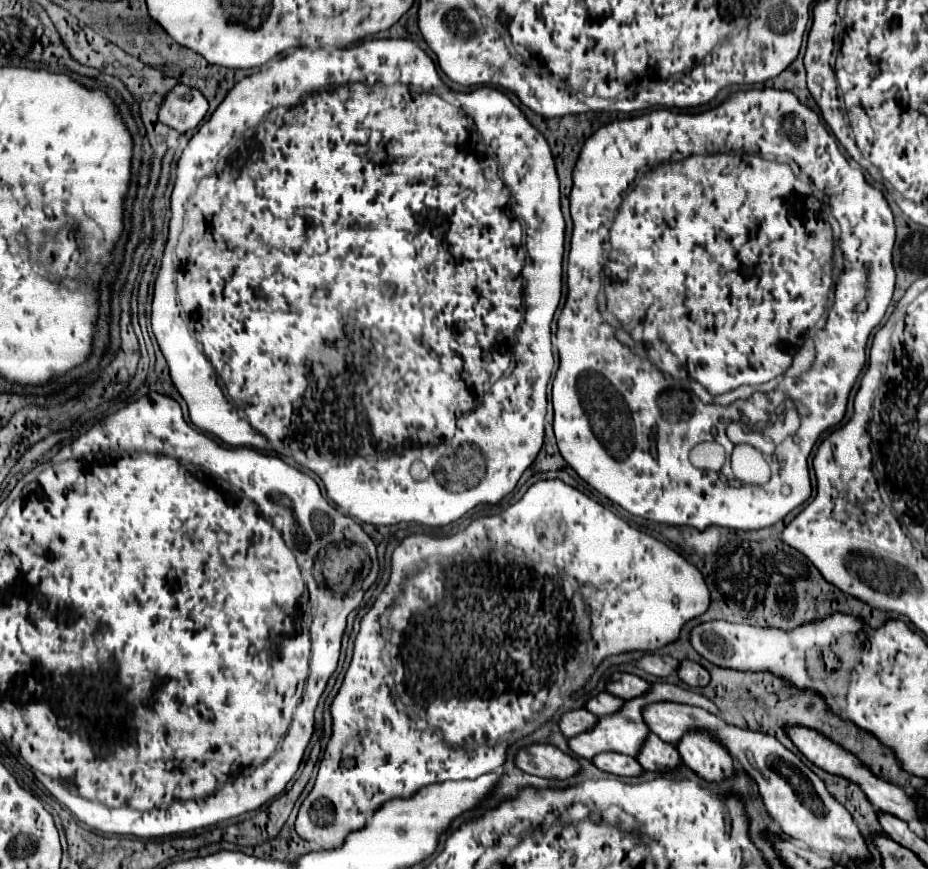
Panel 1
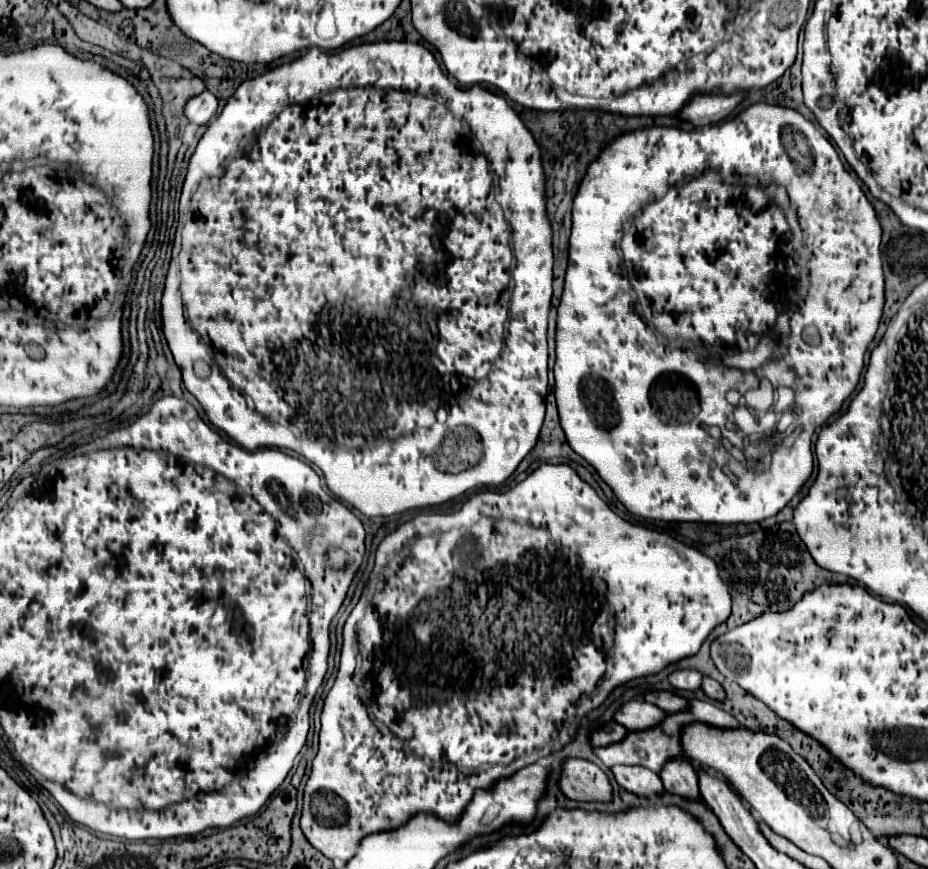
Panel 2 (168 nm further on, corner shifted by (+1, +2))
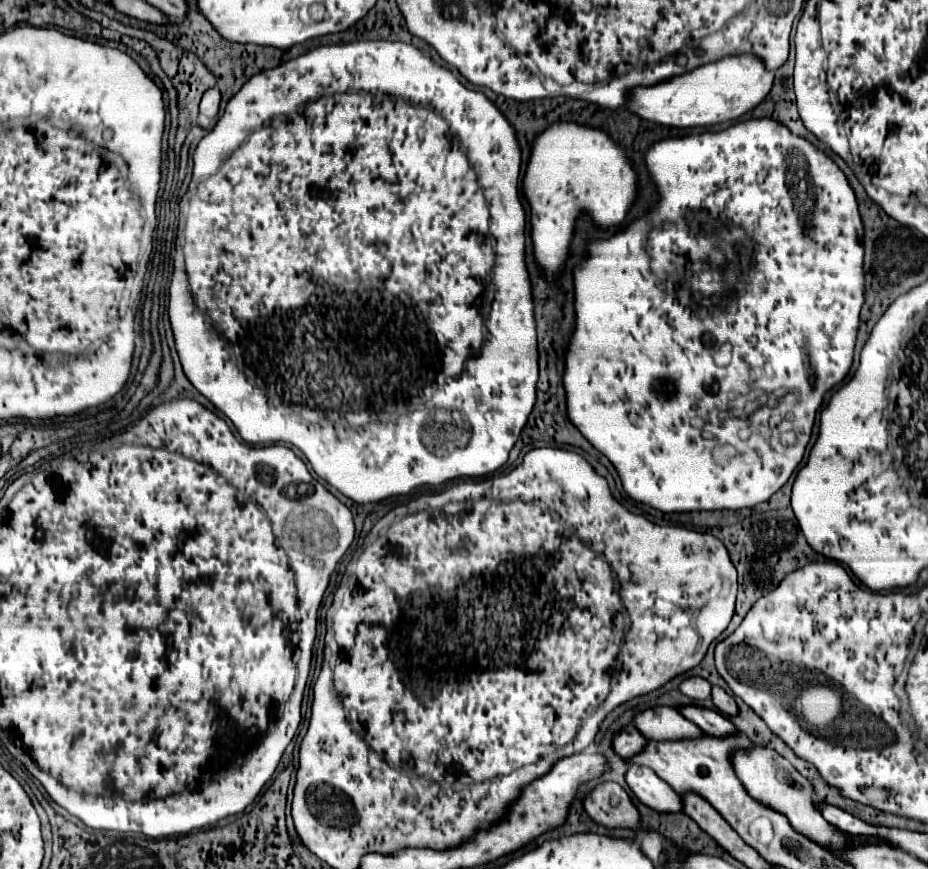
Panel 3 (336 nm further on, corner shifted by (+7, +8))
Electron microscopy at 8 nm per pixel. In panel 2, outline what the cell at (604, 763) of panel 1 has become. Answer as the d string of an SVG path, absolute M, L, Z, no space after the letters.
M619 765L619 767L613 767L611 771L613 771L617 783L637 797L649 799L649 797L661 797L665 793L659 775L649 769Z

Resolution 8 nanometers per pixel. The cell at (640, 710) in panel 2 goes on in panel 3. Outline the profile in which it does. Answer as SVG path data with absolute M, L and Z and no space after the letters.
M655 707L655 709L641 709L633 715L635 727L641 731L645 739L687 739L701 735L701 729L691 721L685 721L675 707Z

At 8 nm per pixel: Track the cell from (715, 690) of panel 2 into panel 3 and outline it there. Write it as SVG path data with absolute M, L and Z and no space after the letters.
M713 685L713 689L711 689L711 699L713 699L713 703L717 705L719 711L723 711L723 713L727 713L727 715L737 715L737 705L735 705L733 697L727 695L725 689L721 689L719 685Z

